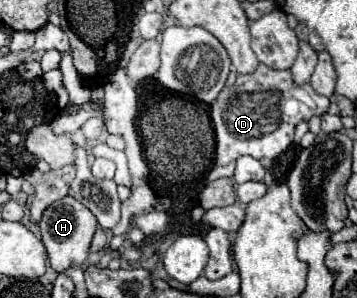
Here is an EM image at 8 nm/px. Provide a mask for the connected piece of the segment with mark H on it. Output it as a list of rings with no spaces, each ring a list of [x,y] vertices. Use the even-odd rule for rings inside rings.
[[[66,196],[54,202],[52,206],[48,206],[40,218],[40,232],[42,232],[42,242],[48,250],[50,266],[56,272],[64,272],[70,266],[84,264],[84,260],[88,258],[90,242],[92,242],[96,228],[98,228],[98,222],[94,214],[86,206],[82,206],[78,200],[74,200],[72,196]]]

